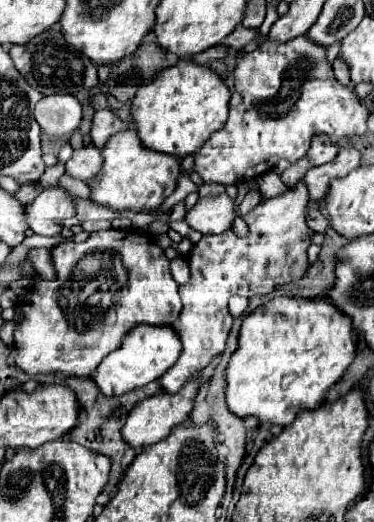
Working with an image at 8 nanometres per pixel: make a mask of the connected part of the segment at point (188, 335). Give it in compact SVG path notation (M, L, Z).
M300 180L284 194L262 200L254 210L242 216L250 228L246 238L238 238L230 230L218 236L202 236L202 240L192 246L188 256L192 278L188 284L180 286L182 312L172 324L180 334L182 354L178 362L160 378L164 392L178 392L186 378L190 378L196 370L206 368L210 360L224 350L228 332L232 328L232 316L228 312L230 296L238 294L248 298L258 292L268 294L274 290L274 286L288 284L304 276L308 268L306 250L314 236L314 230L306 224L308 204L310 194L306 184Z

